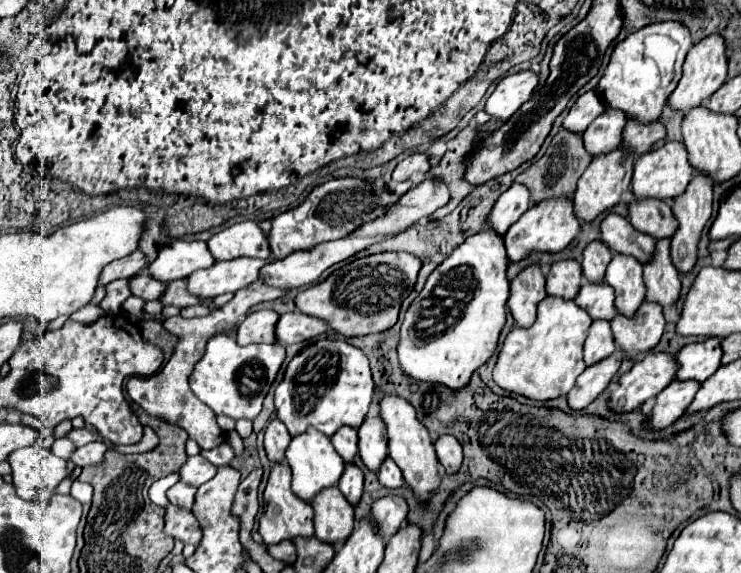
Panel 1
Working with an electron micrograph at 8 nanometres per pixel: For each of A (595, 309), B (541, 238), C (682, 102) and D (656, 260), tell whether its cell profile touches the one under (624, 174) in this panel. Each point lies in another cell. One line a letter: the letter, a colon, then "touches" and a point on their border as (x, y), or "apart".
A: apart
B: touches (575, 211)
C: apart
D: apart

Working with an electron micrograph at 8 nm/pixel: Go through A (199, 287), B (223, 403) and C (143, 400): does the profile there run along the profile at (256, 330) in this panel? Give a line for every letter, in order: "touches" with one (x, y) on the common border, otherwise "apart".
A: apart
B: touches (249, 343)
C: touches (240, 322)

